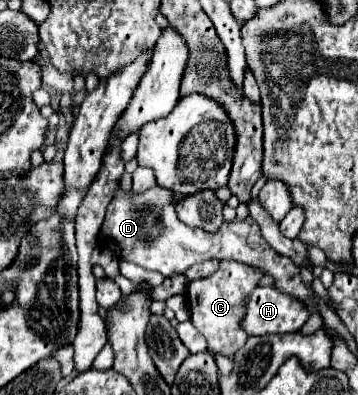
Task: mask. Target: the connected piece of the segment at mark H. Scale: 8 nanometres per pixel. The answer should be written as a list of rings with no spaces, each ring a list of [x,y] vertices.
[[[273,286],[255,288],[245,302],[245,316],[241,318],[241,328],[249,336],[265,334],[289,334],[299,332],[307,322],[309,314],[305,306]]]

